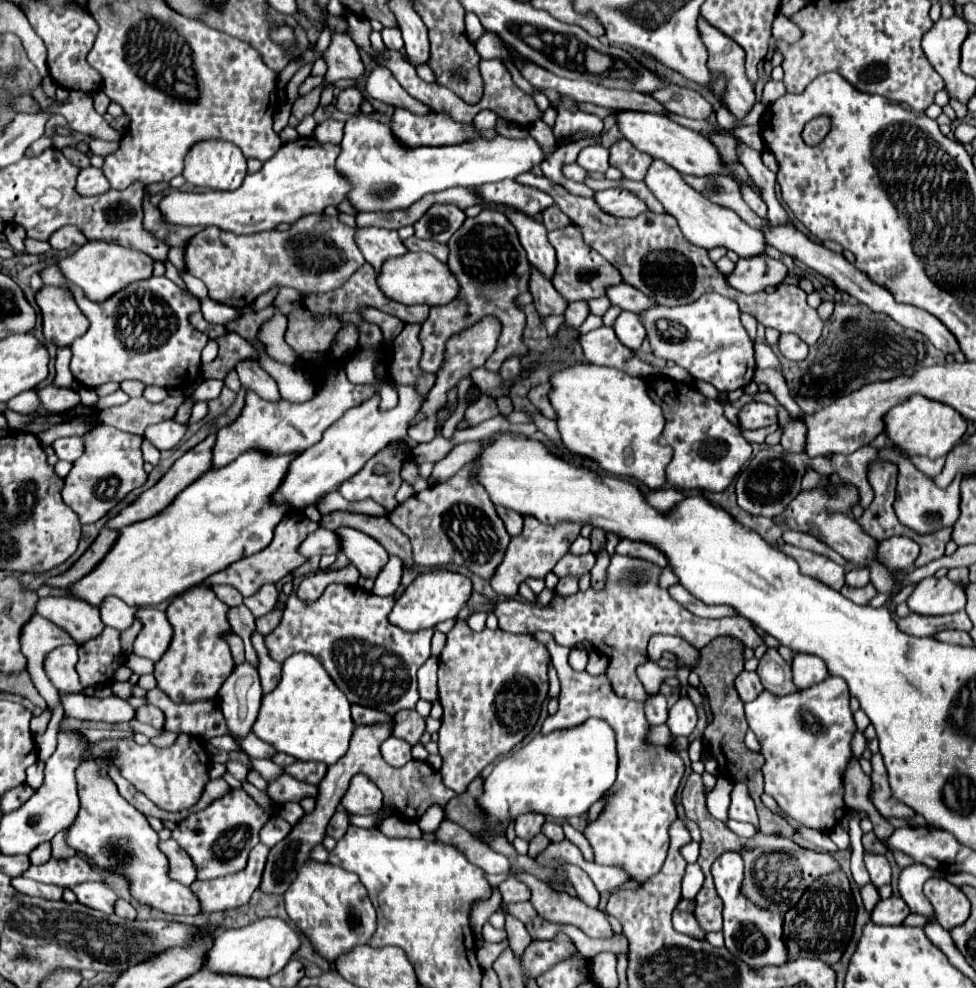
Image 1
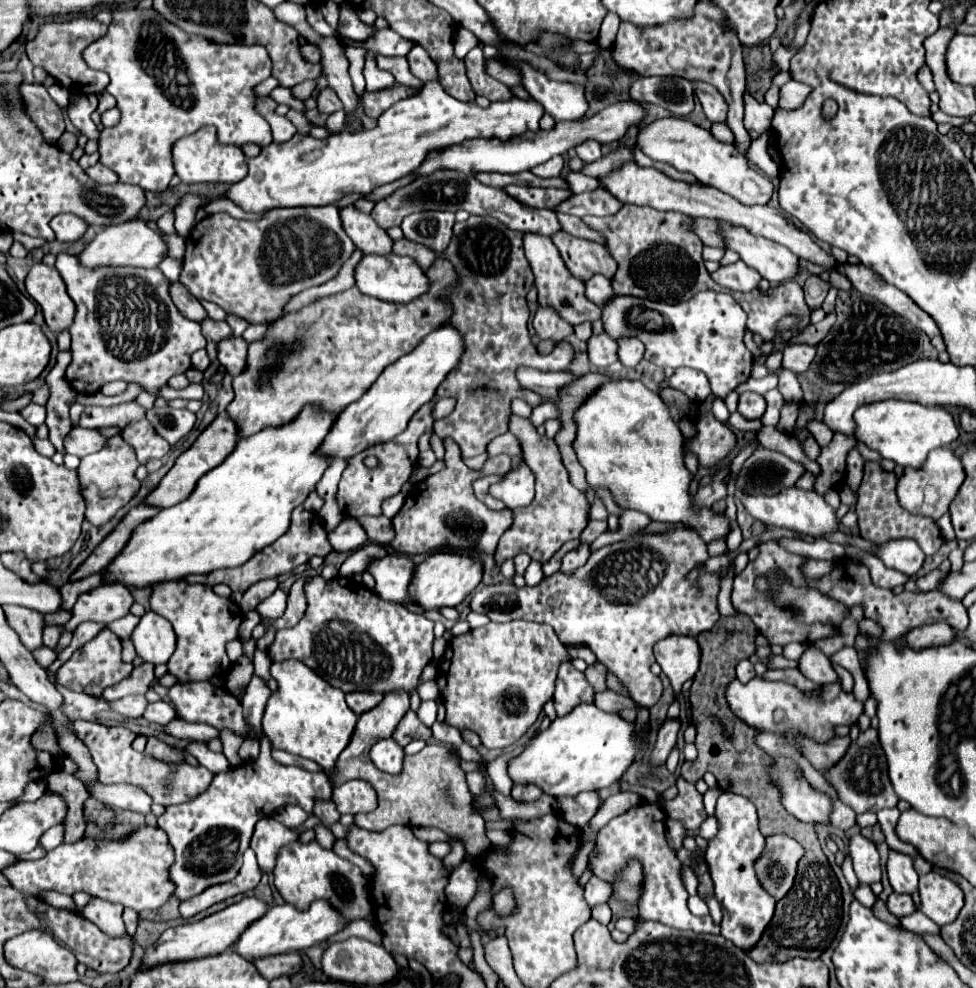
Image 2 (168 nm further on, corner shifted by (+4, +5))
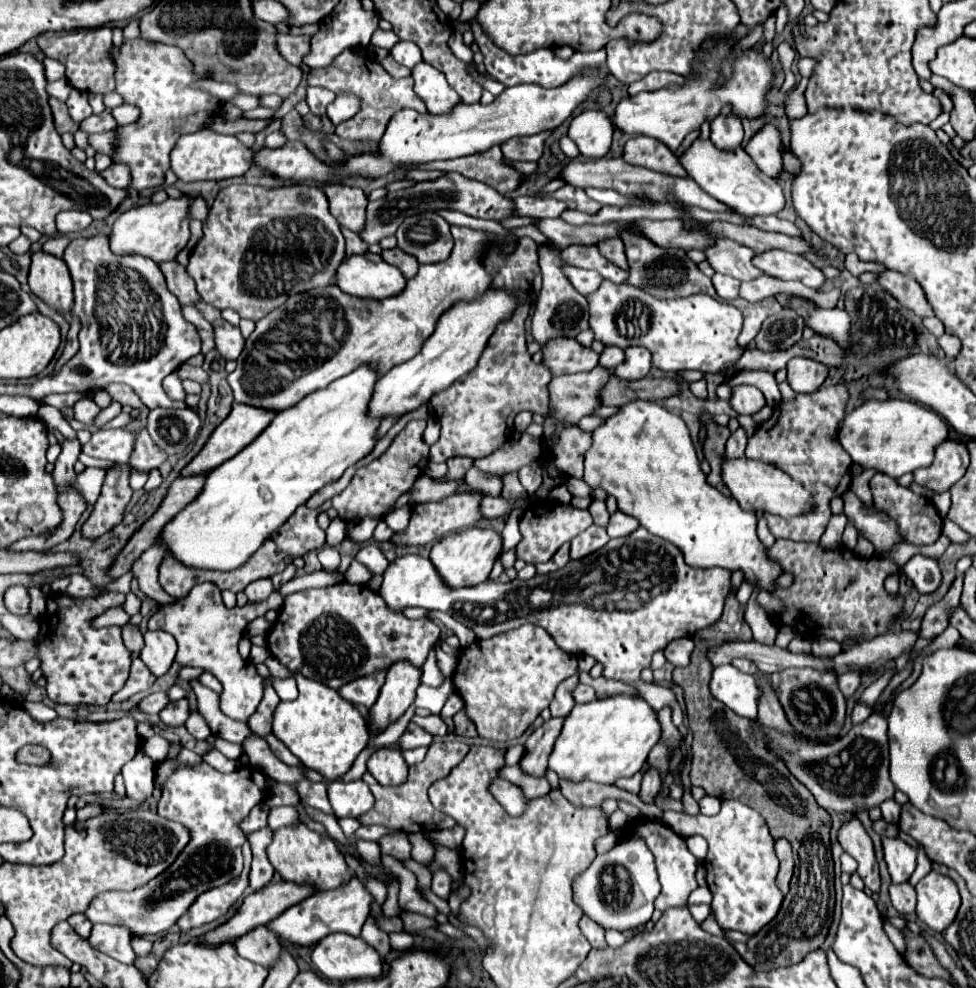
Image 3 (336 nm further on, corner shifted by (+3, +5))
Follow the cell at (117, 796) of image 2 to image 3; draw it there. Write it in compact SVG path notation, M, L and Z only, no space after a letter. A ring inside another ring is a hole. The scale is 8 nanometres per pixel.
M140 748L136 756L122 768L122 778L126 786L126 796L138 802L144 802L152 796L154 790L154 762Z

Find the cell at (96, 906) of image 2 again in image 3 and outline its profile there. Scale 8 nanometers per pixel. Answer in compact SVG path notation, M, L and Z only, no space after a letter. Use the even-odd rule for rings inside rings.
M94 924L92 926L92 934L90 934L90 944L124 962L124 964L132 964L134 962L134 950L132 950L132 944L130 944L130 932L126 932L126 928L122 926L116 926L116 924Z

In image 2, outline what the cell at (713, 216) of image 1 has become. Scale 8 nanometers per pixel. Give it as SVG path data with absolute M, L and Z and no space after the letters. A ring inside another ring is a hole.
M721 224L721 232L725 232L729 248L739 252L741 260L755 268L761 278L781 284L799 274L799 258L789 248L763 236L753 236L745 228L733 228L731 224Z

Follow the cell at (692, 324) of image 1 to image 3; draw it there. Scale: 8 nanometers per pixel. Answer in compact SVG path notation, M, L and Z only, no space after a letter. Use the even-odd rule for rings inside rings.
M604 280L602 286L588 296L588 308L590 308L590 328L594 330L596 340L620 348L646 346L652 352L652 364L664 372L690 368L700 370L702 374L722 372L724 378L732 378L738 372L734 364L738 362L738 356L742 356L744 352L736 342L742 328L742 312L728 302L720 302L706 294L692 294L688 298L678 300L658 300L652 298L648 292L634 288L630 284L614 284L610 280Z

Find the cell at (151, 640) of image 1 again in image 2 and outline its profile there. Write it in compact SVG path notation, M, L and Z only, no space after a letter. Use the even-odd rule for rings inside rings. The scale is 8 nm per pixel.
M147 612L139 626L133 630L131 640L135 644L137 656L151 664L167 664L175 652L175 632L169 622L165 622L155 612Z

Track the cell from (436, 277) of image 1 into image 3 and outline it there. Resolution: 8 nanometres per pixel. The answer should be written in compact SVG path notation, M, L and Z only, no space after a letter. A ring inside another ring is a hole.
M356 254L342 262L334 278L336 286L360 298L390 298L402 292L406 278L398 268L386 264L380 254Z

